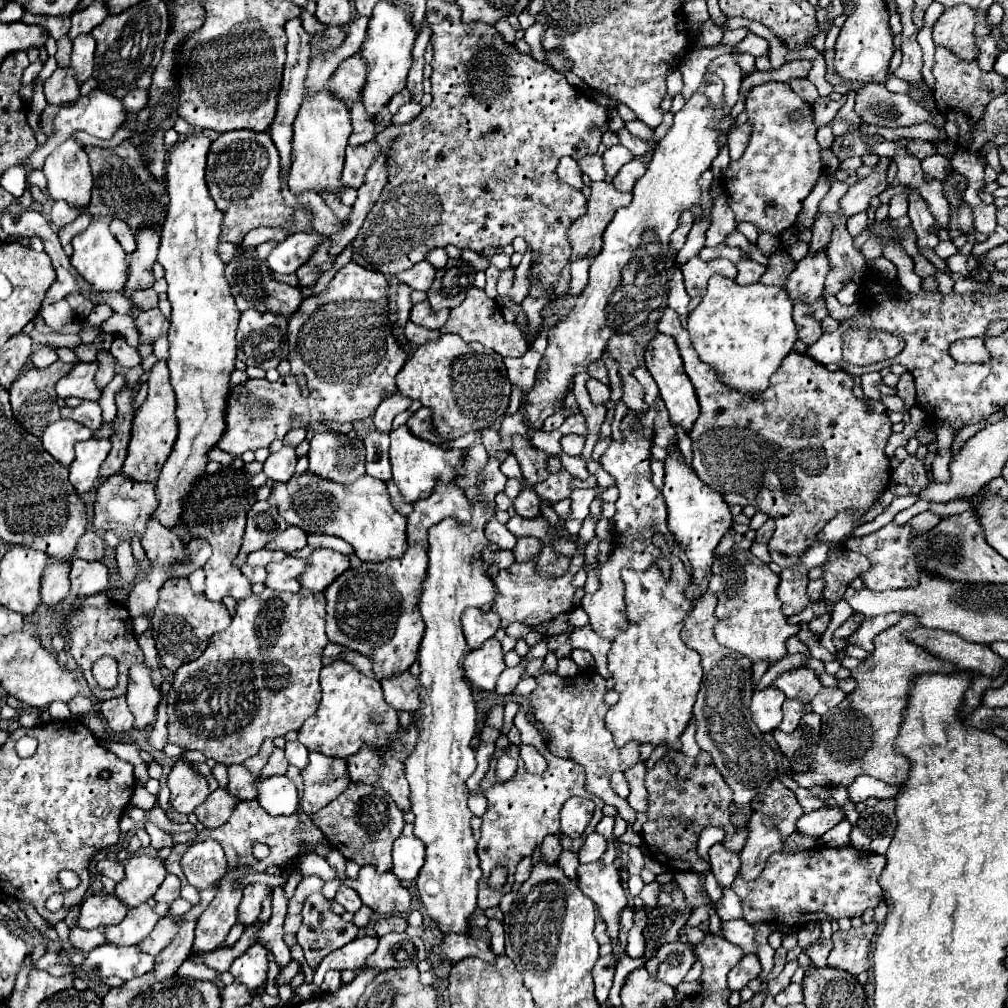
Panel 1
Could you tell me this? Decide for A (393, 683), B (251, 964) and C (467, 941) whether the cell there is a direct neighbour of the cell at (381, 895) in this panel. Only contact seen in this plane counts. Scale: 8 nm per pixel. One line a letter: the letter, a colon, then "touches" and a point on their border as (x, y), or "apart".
A: apart
B: apart
C: apart

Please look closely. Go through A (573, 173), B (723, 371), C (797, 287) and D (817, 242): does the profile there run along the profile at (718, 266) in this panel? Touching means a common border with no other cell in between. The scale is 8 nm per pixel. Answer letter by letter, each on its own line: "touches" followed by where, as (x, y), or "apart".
A: apart
B: touches (719, 274)
C: apart
D: apart

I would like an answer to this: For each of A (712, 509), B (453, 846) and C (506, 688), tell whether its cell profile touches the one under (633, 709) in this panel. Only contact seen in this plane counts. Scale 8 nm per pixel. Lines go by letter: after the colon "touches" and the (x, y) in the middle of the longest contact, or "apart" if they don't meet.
A: touches (686, 587)
B: apart
C: apart

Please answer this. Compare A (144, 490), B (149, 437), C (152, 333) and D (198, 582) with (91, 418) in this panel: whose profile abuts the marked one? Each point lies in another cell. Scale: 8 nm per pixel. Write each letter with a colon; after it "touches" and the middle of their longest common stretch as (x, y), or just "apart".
A: apart
B: apart
C: apart
D: apart

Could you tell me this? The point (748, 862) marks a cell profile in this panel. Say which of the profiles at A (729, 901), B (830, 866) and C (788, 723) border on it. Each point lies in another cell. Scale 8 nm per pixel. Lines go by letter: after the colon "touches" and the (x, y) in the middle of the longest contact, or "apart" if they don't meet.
A: apart
B: touches (762, 868)
C: apart

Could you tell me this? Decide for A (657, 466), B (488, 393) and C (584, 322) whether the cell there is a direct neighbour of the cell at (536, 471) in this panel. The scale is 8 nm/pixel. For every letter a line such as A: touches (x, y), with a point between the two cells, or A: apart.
A: apart
B: apart
C: touches (523, 438)

